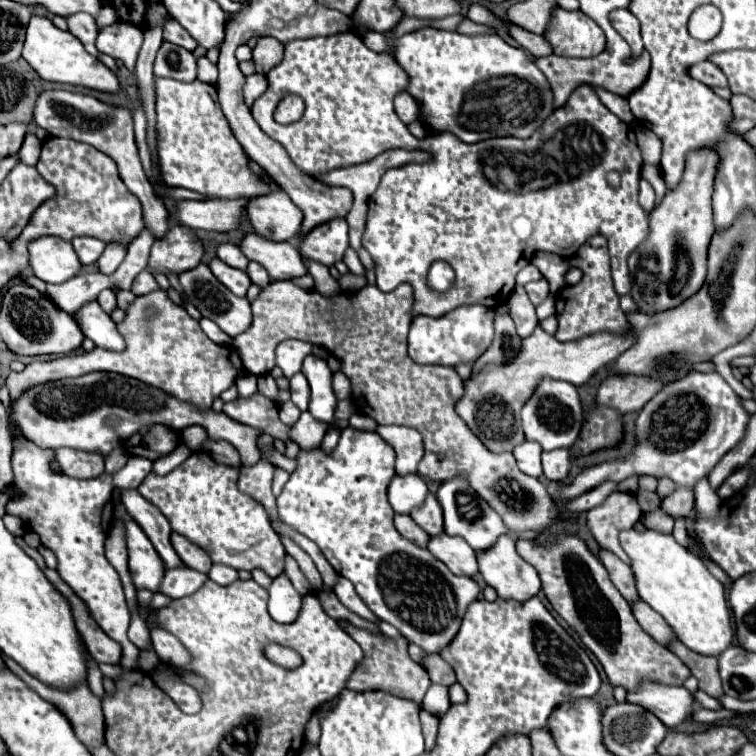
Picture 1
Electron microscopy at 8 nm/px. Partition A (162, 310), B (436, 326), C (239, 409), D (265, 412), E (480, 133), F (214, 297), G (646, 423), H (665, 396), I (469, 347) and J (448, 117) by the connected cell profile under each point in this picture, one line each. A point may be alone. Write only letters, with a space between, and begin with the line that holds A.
A
B I
C D
E J
F
G H

